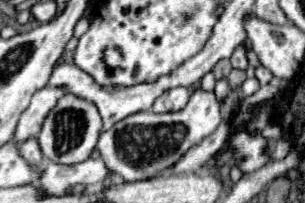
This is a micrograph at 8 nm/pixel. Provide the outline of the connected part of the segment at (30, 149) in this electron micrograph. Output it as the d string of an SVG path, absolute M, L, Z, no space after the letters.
M36 139L32 141L26 141L24 145L18 147L18 153L34 167L42 167L44 165L44 159L42 159L42 153L40 153L40 147L36 145Z

